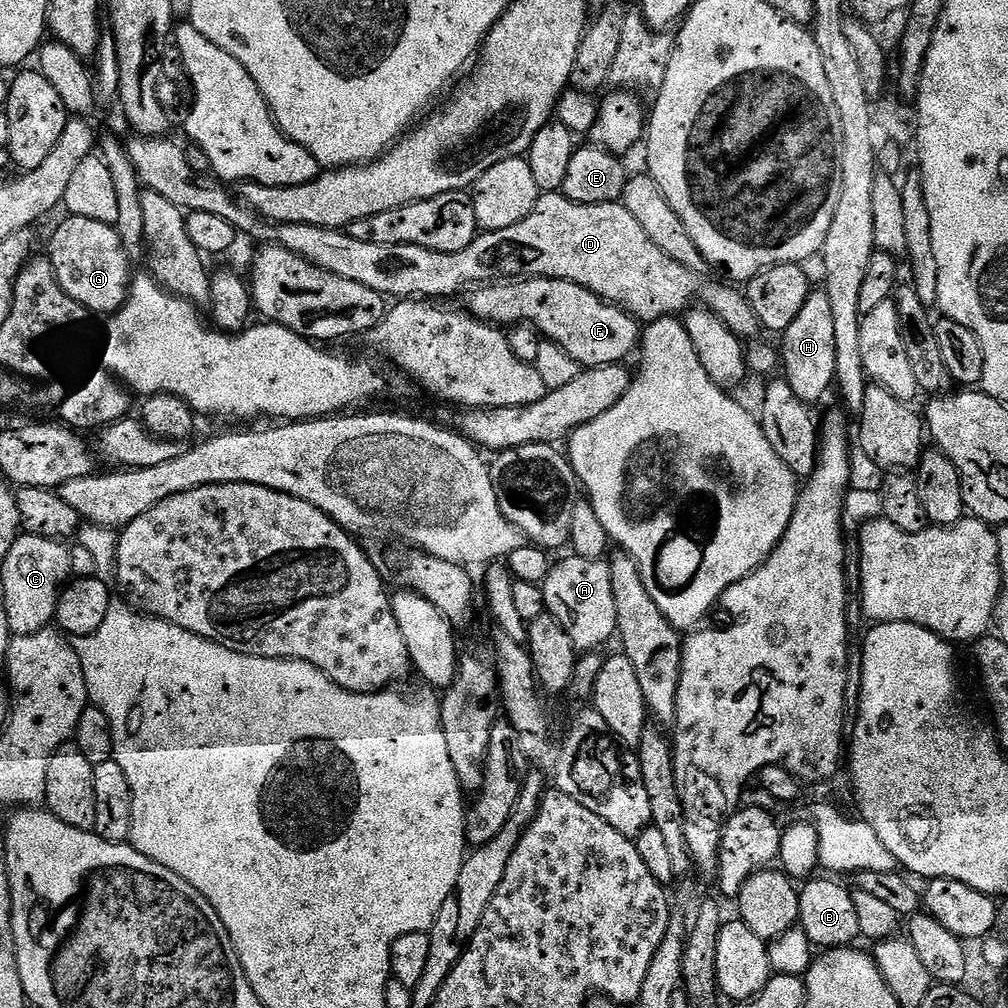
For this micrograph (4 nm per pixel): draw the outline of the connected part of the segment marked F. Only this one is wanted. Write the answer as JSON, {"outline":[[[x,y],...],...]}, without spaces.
{"outline":[[[534,276],[516,278],[511,282],[496,282],[491,286],[480,286],[469,298],[467,311],[489,324],[511,326],[513,324],[533,324],[540,331],[545,341],[562,346],[570,358],[574,358],[584,368],[597,368],[607,364],[618,364],[627,361],[627,356],[637,351],[642,335],[641,325],[629,312],[610,304],[601,296],[595,296],[590,290],[578,286],[569,280],[551,280]]]}

